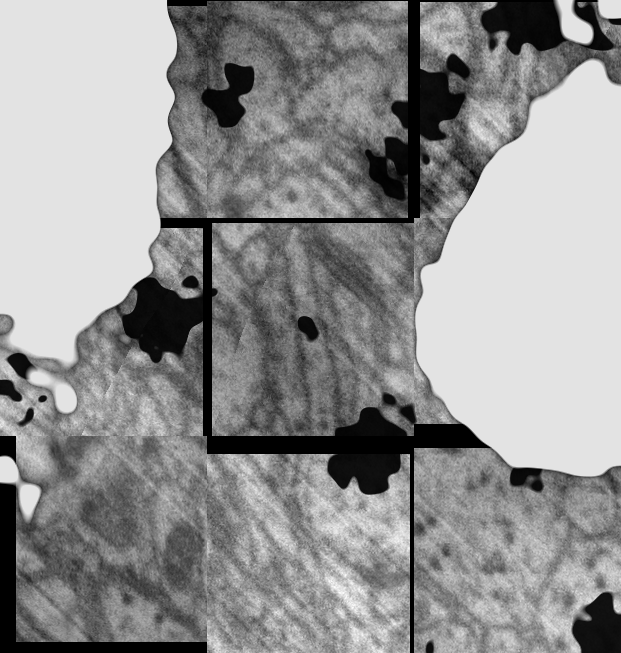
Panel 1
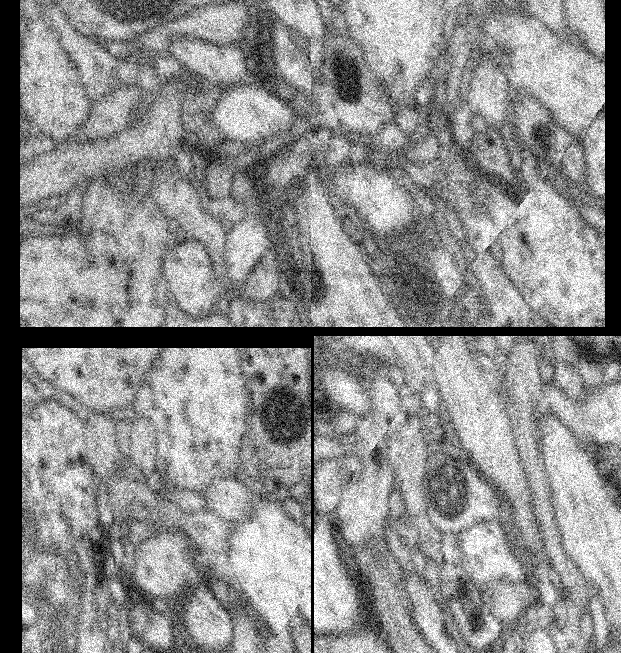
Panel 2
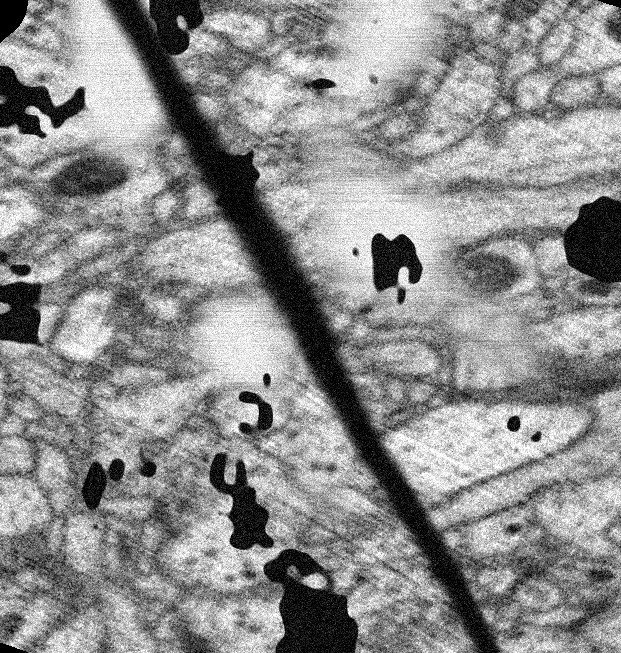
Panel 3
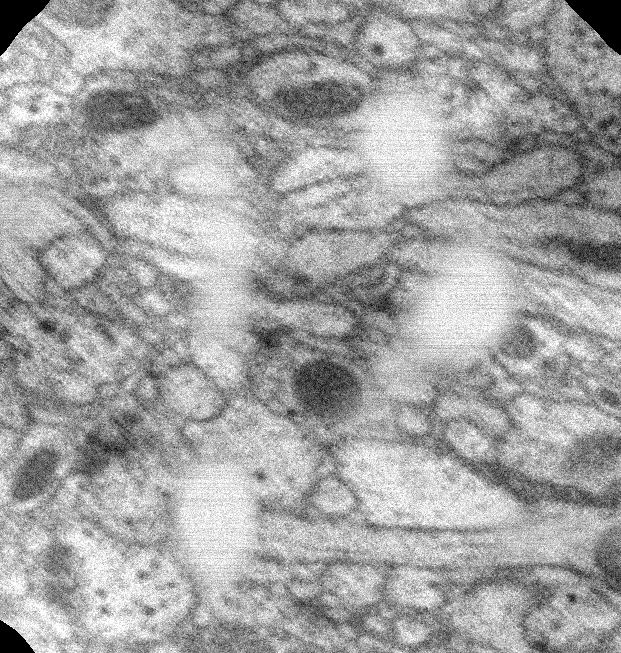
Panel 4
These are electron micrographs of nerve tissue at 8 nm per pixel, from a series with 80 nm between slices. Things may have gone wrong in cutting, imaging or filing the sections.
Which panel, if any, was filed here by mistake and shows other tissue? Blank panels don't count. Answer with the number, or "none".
none

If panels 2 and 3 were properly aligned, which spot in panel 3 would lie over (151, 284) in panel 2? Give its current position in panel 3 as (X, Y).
(233, 454)

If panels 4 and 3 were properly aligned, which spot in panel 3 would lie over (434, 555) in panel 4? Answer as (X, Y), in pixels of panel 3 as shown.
(491, 504)

